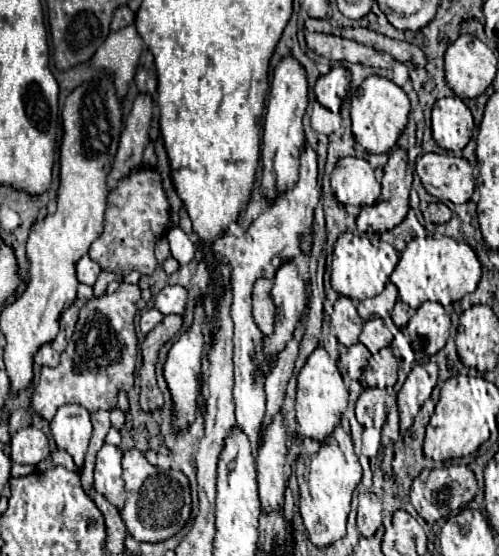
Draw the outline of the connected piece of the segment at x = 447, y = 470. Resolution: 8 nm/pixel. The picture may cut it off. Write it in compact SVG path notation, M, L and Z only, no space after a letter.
M444 465L436 469L422 469L420 475L412 481L410 489L410 503L418 511L418 515L424 517L428 525L448 519L456 515L460 509L464 509L476 495L476 477L468 465Z

